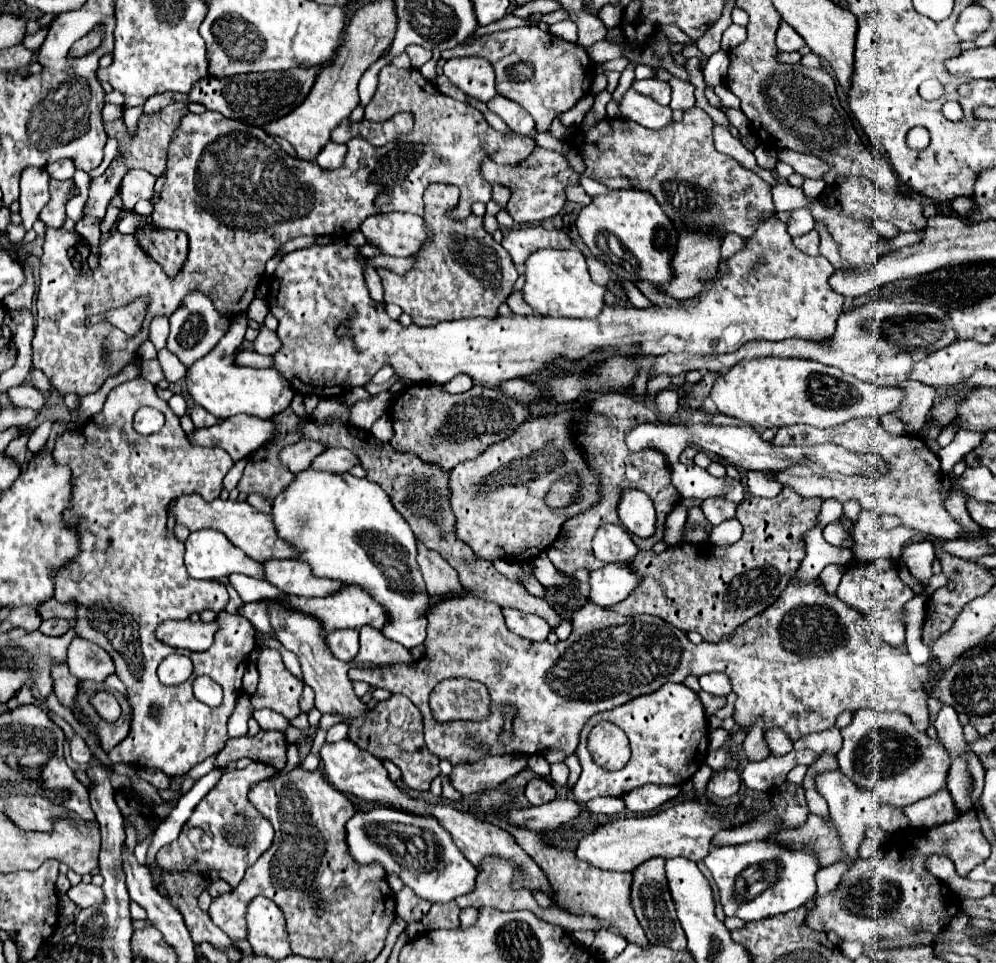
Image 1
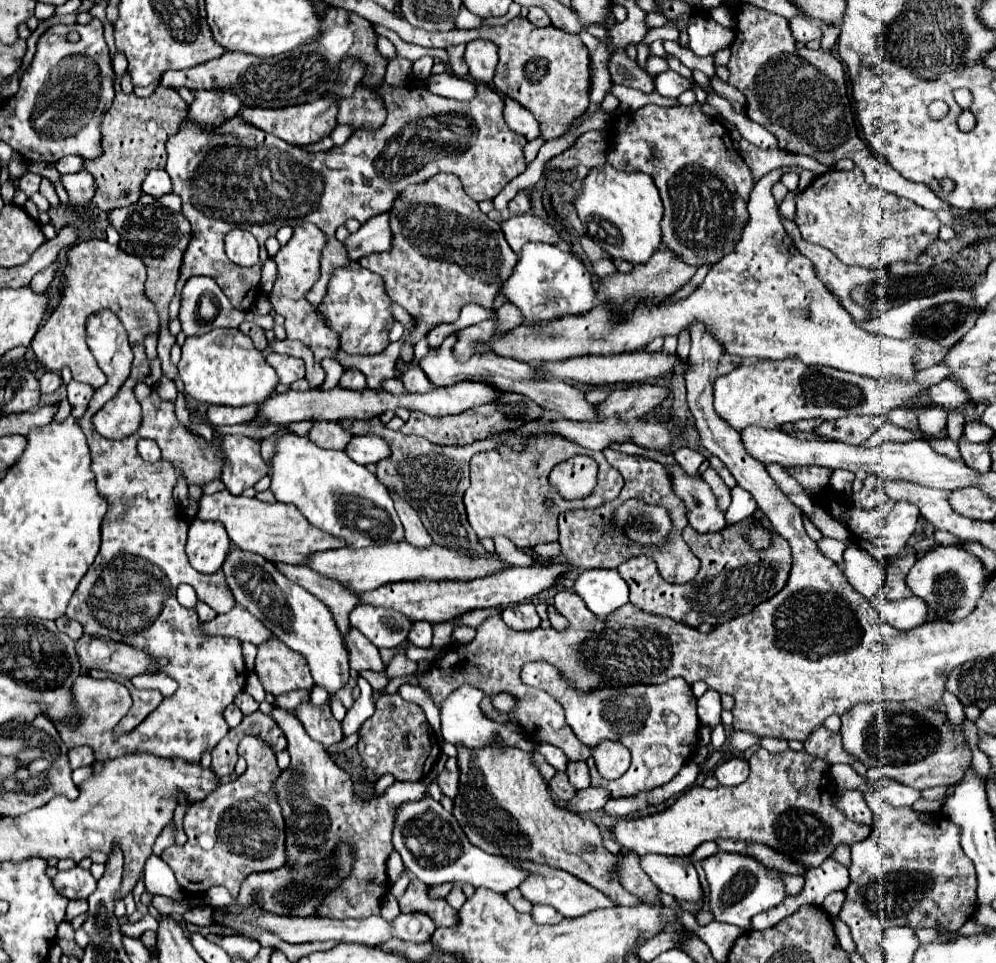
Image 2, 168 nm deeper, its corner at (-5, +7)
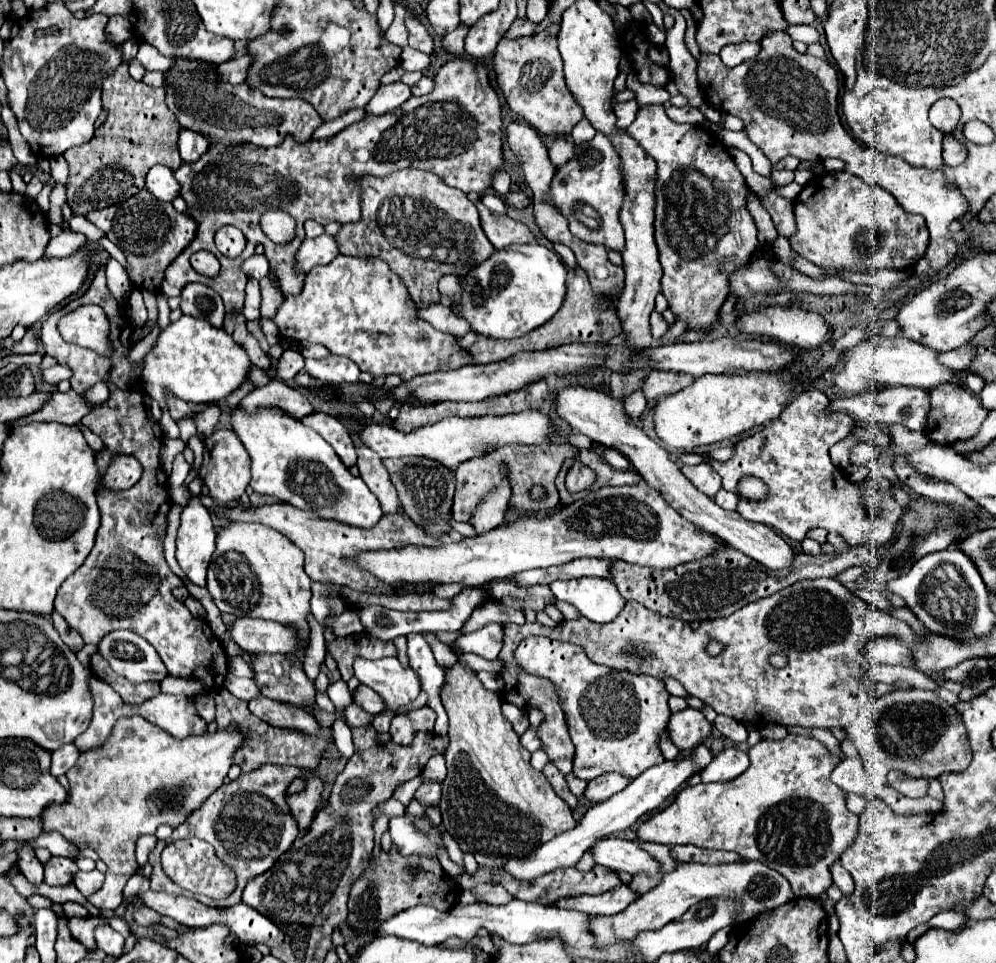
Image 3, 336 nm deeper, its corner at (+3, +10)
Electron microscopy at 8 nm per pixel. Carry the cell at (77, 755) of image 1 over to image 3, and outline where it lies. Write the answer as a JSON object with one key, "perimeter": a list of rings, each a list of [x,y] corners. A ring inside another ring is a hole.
{"perimeter":[[[65,744],[59,750],[53,752],[53,762],[51,762],[51,774],[61,776],[65,774],[79,758],[79,750],[73,744]]]}

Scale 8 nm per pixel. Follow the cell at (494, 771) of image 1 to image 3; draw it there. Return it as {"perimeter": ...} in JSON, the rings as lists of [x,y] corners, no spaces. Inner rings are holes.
{"perimeter":[[[425,780],[419,790],[415,792],[415,798],[419,802],[423,802],[425,806],[431,806],[431,804],[439,804],[441,800],[441,784],[435,782],[435,780]]]}

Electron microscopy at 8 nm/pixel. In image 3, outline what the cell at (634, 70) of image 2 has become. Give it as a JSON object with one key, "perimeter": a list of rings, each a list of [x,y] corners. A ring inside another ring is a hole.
{"perimeter":[[[631,72],[627,76],[627,88],[635,94],[635,100],[639,106],[649,106],[649,104],[663,104],[669,100],[669,92],[661,86],[653,84],[641,84],[637,74]]]}

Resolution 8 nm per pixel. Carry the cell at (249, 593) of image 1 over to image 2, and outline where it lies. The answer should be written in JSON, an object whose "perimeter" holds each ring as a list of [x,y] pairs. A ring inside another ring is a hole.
{"perimeter":[[[357,605],[351,611],[351,627],[359,629],[377,647],[397,647],[407,641],[411,631],[411,619],[395,609]]]}

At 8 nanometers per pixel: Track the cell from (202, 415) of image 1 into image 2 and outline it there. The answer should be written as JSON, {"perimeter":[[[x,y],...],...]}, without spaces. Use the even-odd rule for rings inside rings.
{"perimeter":[[[259,403],[243,405],[243,407],[225,407],[225,405],[213,405],[207,411],[207,417],[211,425],[235,425],[235,423],[249,423],[259,417]]]}

